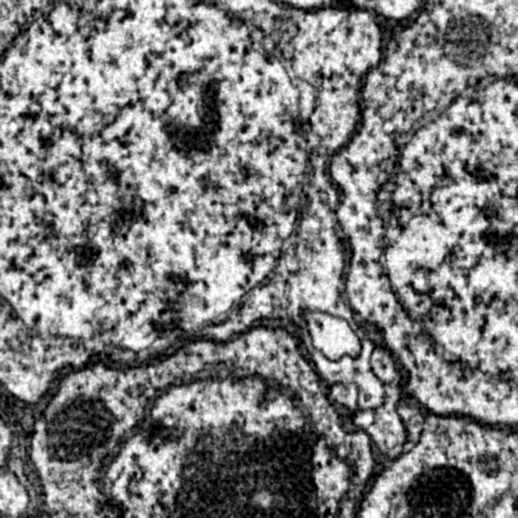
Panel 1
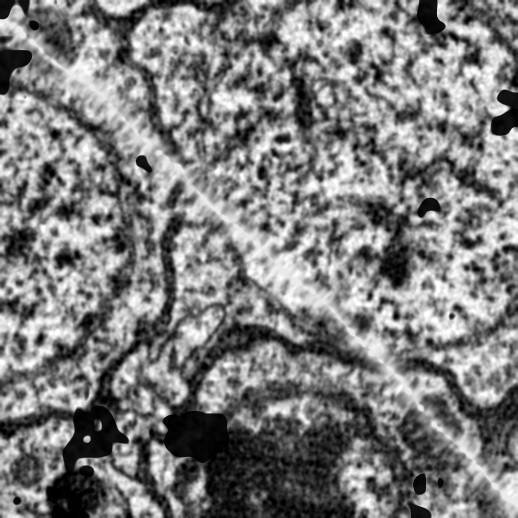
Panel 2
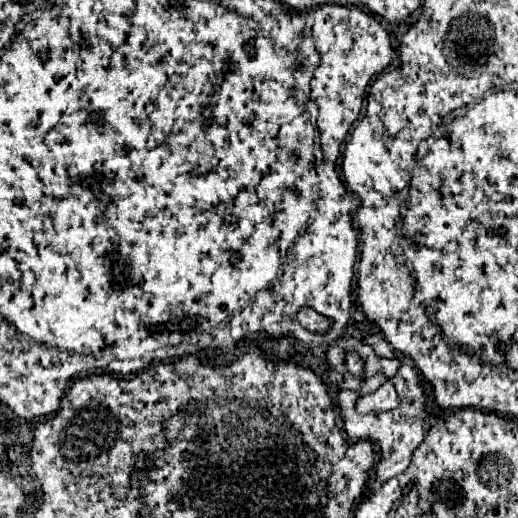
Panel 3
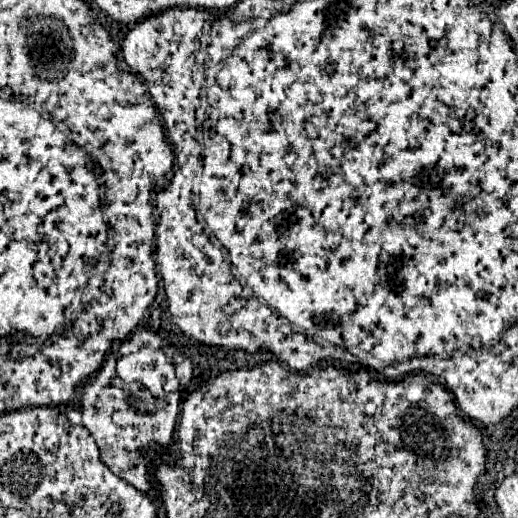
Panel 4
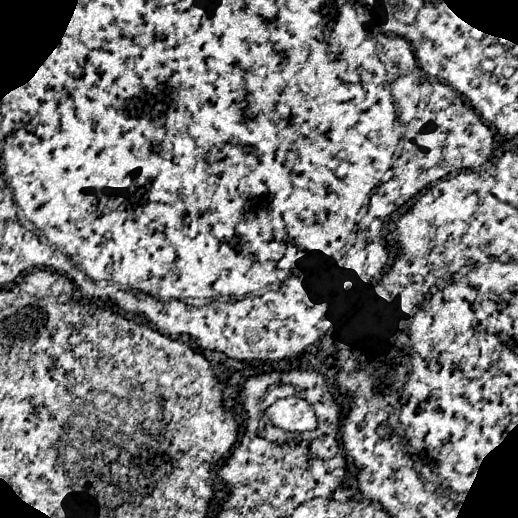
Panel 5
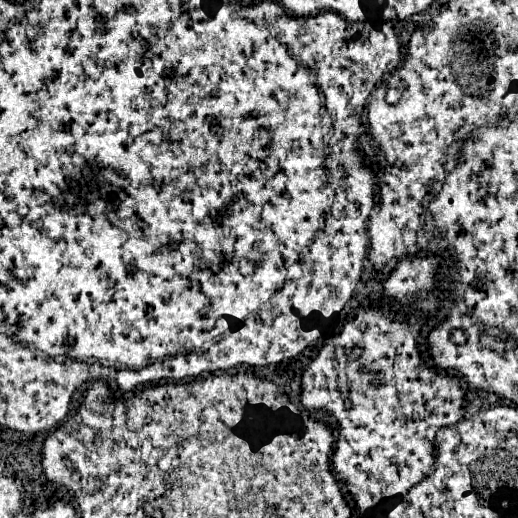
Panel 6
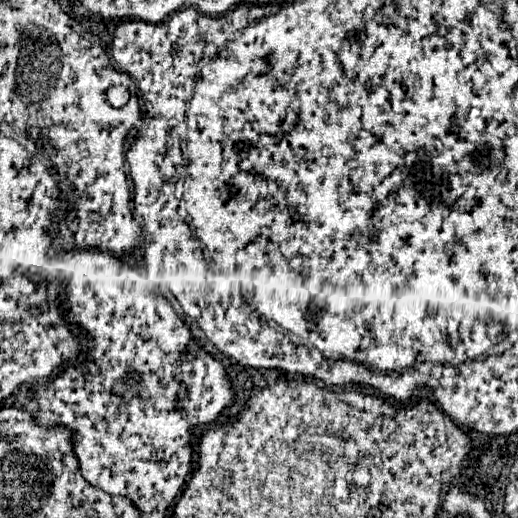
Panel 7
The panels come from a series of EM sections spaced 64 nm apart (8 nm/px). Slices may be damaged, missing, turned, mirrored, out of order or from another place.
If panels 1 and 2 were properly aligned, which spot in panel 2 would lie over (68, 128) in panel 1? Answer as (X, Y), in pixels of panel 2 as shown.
(446, 125)

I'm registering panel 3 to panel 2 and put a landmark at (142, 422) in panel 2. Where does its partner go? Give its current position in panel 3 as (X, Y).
(378, 419)

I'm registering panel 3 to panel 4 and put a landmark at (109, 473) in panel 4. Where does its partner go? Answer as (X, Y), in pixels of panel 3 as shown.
(408, 473)

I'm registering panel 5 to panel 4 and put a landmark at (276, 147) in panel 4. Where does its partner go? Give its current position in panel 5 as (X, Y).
(304, 155)

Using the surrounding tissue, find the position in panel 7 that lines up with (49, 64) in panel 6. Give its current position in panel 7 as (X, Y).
(464, 63)

